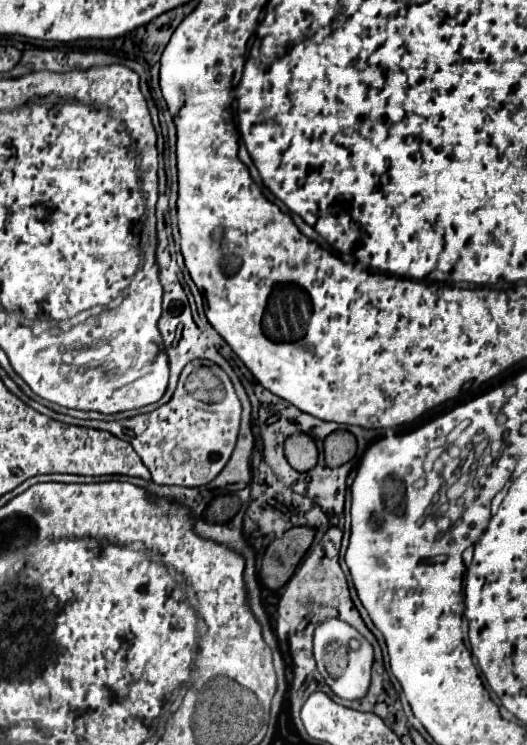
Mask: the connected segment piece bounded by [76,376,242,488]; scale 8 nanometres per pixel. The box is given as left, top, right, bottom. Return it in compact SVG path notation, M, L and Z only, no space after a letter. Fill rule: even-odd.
M182 376L170 402L162 404L154 412L106 424L94 420L78 420L76 424L110 430L120 440L130 442L138 452L138 456L142 458L142 462L146 464L146 468L150 470L152 480L156 484L186 486L186 488L204 486L220 474L220 470L226 466L234 450L242 408L230 379L224 379L224 383L220 384L220 402L196 400L196 396L188 392L184 380L186 378Z

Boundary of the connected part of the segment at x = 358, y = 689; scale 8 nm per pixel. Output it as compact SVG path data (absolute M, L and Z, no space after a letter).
M336 618L324 620L324 624L320 624L314 632L314 658L318 662L320 674L330 684L334 694L348 700L360 700L366 694L370 686L370 668L374 662L374 648L360 632L356 632L356 628Z

